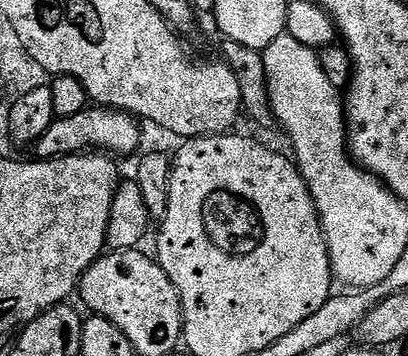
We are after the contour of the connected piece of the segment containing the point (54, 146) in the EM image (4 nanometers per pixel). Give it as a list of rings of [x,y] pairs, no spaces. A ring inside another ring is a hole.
[[[88,107],[71,117],[56,119],[44,135],[32,146],[33,156],[39,161],[51,161],[57,157],[73,157],[75,153],[105,151],[110,155],[139,152],[138,144],[142,141],[139,122],[129,113],[119,113],[113,109]]]

